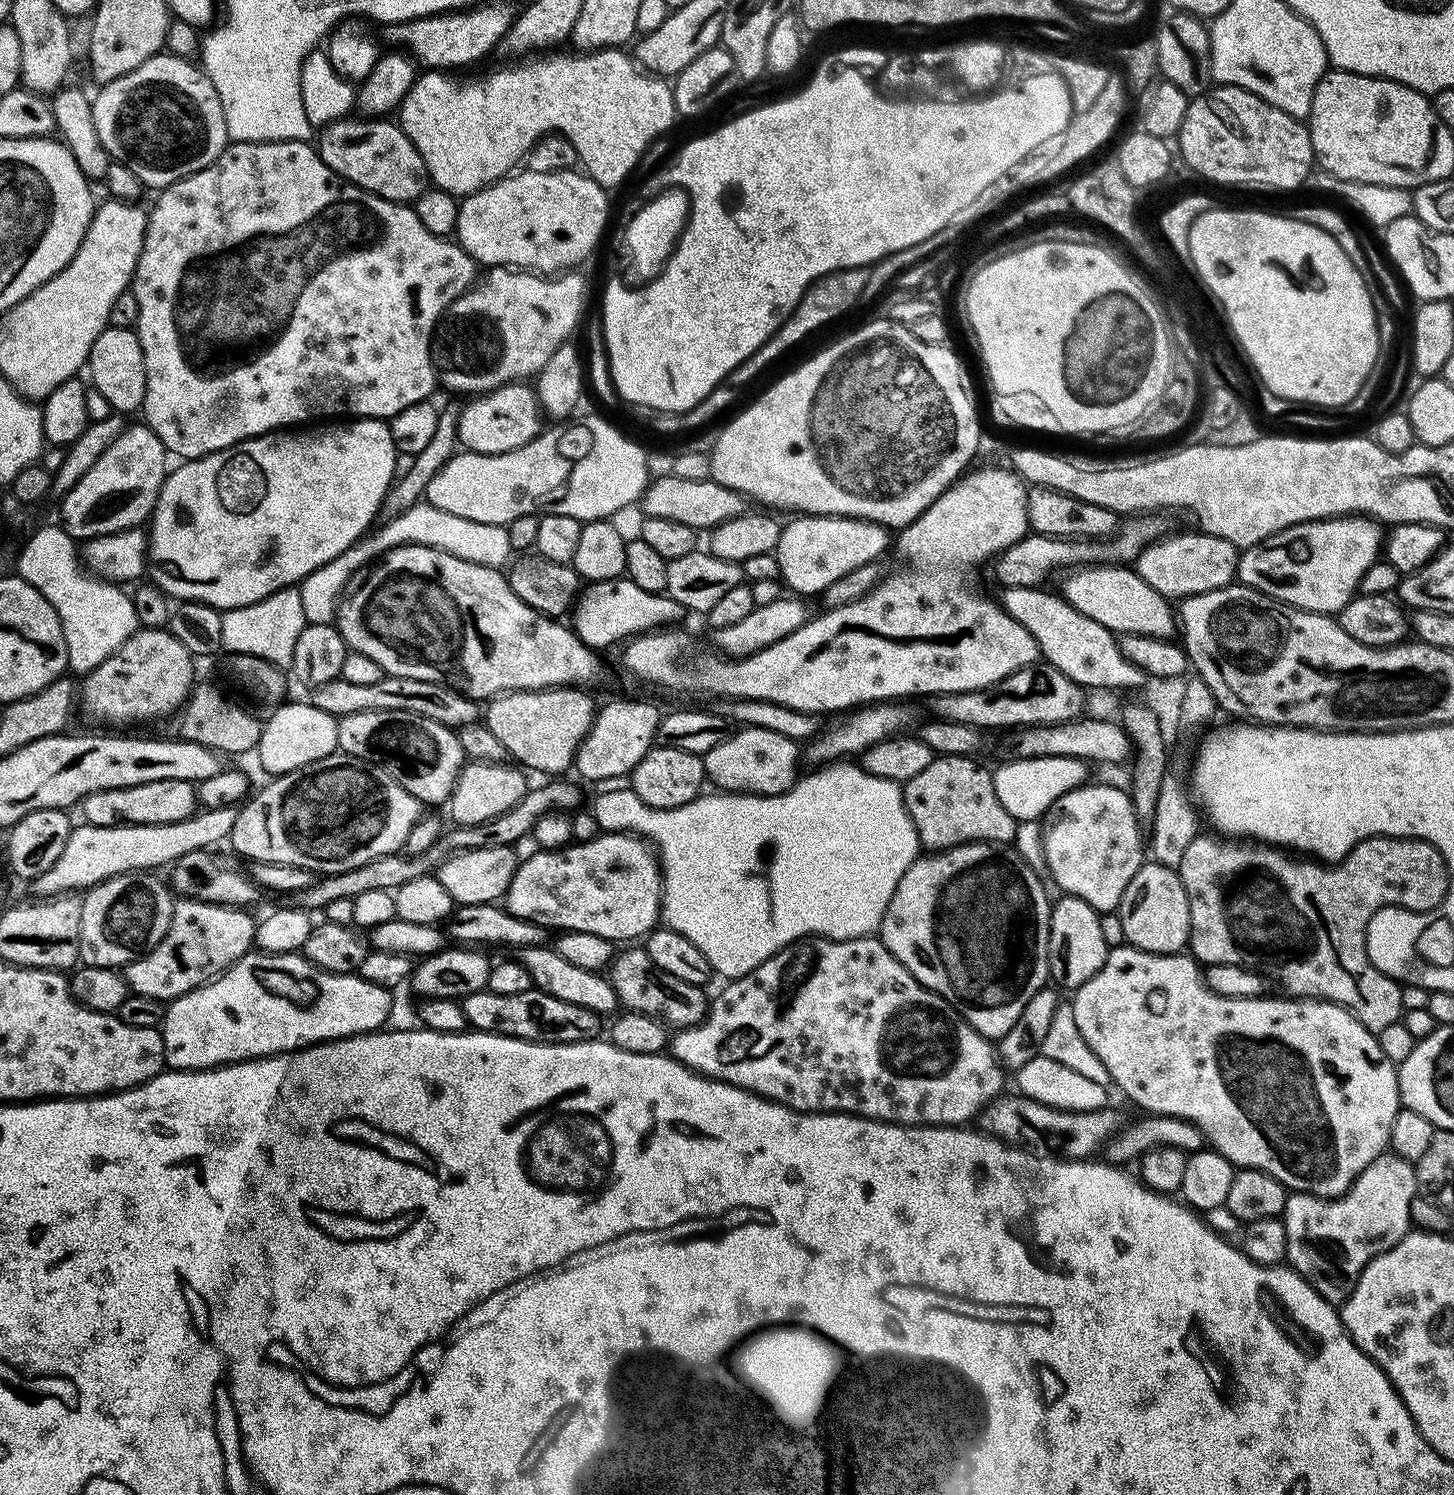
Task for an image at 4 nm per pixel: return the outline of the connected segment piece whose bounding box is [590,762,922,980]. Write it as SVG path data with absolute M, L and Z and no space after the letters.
M832 762L827 766L821 767L819 770L812 770L809 776L801 775L796 783L788 788L780 796L749 796L747 794L715 794L716 796L708 796L709 794L701 794L688 804L683 804L677 808L655 808L646 802L642 802L642 798L638 798L638 794L633 792L631 787L616 788L620 786L608 786L604 793L597 798L593 804L590 804L590 810L594 814L594 818L598 822L601 833L606 832L627 832L635 834L648 841L649 845L654 849L660 861L660 875L662 877L662 895L660 898L660 915L663 923L669 928L678 930L678 934L682 934L682 938L690 938L690 942L694 942L694 946L698 946L698 950L702 950L702 954L706 954L706 962L710 962L713 973L717 977L724 976L728 980L737 980L746 974L750 974L750 970L754 970L762 962L766 962L766 958L770 958L774 954L778 954L788 944L793 944L795 940L803 940L814 936L823 936L829 940L853 940L859 936L872 936L879 929L882 918L886 914L886 906L890 906L890 898L894 898L894 890L898 886L898 882L902 878L902 874L906 874L906 870L921 855L922 849L920 839L914 830L914 822L910 822L910 814L904 805L904 793L901 785L895 784L892 780L886 778L878 778L874 774L864 771L863 767L852 765L852 762Z

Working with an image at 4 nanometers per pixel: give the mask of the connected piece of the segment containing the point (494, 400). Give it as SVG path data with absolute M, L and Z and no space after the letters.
M527 383L503 384L493 392L486 392L469 400L472 401L461 407L458 422L460 444L467 451L477 452L483 456L513 452L529 444L541 431L540 402L535 391Z

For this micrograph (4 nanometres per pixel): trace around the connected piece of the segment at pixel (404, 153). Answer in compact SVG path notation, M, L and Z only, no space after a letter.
M388 118L352 119L335 120L333 124L323 125L318 132L318 151L322 162L326 162L337 177L395 204L411 205L428 191L430 181L426 162L422 162L422 154L418 154L414 142L406 138L399 123L392 121L391 124Z

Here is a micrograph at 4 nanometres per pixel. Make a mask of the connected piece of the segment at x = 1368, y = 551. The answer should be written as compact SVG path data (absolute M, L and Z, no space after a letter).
M1336 516L1332 520L1311 520L1305 524L1295 524L1274 534L1257 547L1243 549L1236 561L1236 575L1239 583L1265 592L1273 600L1291 604L1293 608L1339 614L1357 595L1362 574L1370 570L1381 552L1382 528L1377 521L1366 516Z

